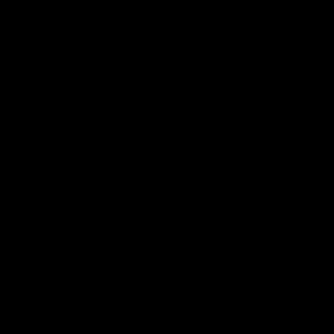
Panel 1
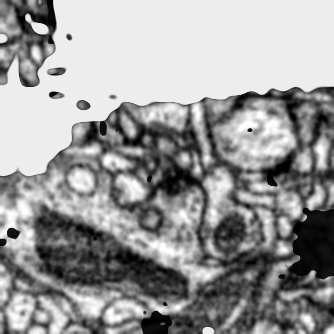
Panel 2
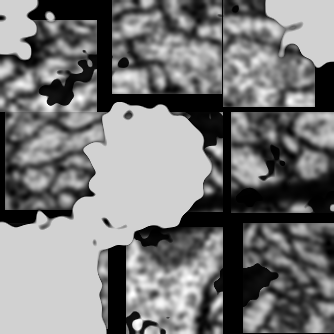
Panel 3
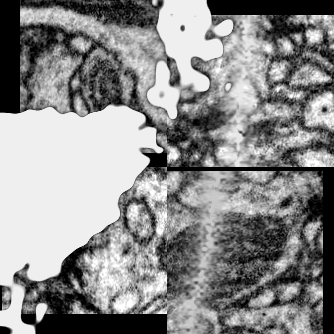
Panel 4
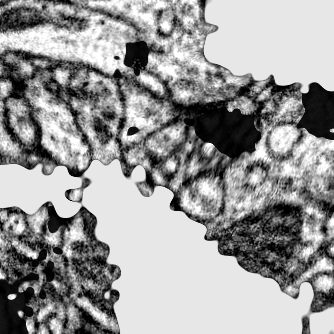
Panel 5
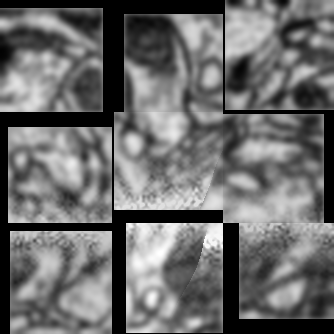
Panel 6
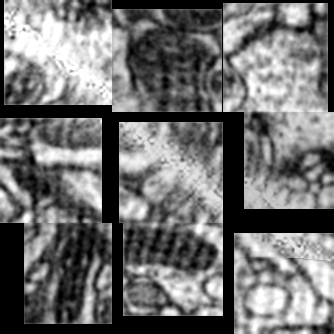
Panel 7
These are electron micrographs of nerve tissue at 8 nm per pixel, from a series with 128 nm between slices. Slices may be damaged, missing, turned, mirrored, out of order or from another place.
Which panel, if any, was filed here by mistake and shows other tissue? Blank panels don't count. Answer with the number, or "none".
3

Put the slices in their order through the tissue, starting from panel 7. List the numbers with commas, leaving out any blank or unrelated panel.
7, 6, 4, 5, 2

